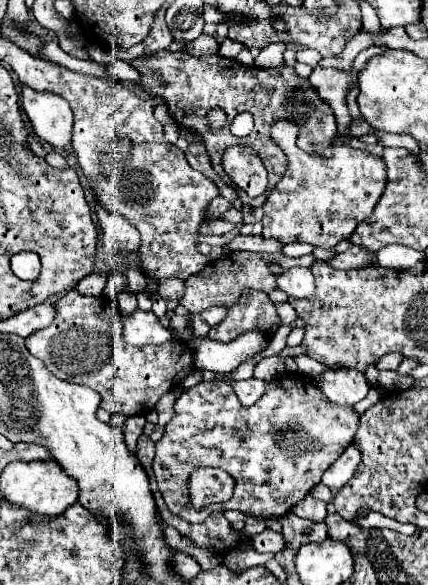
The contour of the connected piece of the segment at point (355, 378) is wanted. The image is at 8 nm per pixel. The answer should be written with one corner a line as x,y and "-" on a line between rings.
355,368
325,370
317,376
317,386
333,404
341,406
353,406
369,392
369,382
365,374

